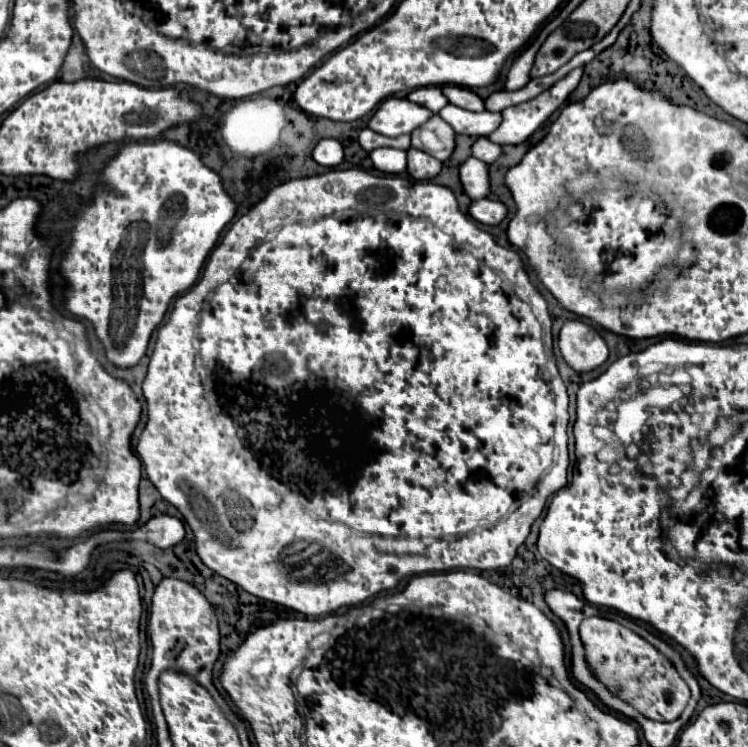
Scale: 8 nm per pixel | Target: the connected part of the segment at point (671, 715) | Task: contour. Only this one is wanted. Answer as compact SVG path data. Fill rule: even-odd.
M602 617L584 619L580 623L580 639L592 677L596 677L610 693L652 721L676 721L680 717L690 699L690 689L672 663L648 641L620 623Z

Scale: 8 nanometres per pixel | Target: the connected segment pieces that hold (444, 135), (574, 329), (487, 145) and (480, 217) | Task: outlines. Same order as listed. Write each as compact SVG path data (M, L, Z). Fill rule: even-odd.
M434 115L426 125L420 126L412 133L412 147L436 157L438 161L446 161L454 153L456 133L448 123Z
M566 321L560 329L558 347L566 363L576 371L592 371L608 359L606 341L584 321Z
M480 137L474 147L472 147L472 155L484 163L494 163L500 155L502 155L502 147L496 143L490 143L488 139Z
M478 199L470 205L470 215L484 225L498 225L500 221L506 219L508 215L508 207L500 201L492 201L492 199Z

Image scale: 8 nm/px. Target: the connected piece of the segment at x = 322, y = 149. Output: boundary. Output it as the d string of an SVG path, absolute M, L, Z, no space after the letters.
M322 139L314 151L312 151L312 157L318 165L324 165L324 167L336 167L340 165L342 157L344 157L344 151L342 151L342 145L336 141L336 139Z

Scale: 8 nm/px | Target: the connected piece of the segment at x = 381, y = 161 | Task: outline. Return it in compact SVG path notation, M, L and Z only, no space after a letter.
M374 149L370 153L370 159L374 163L374 167L382 173L390 173L390 175L400 175L406 171L406 151L400 149Z

